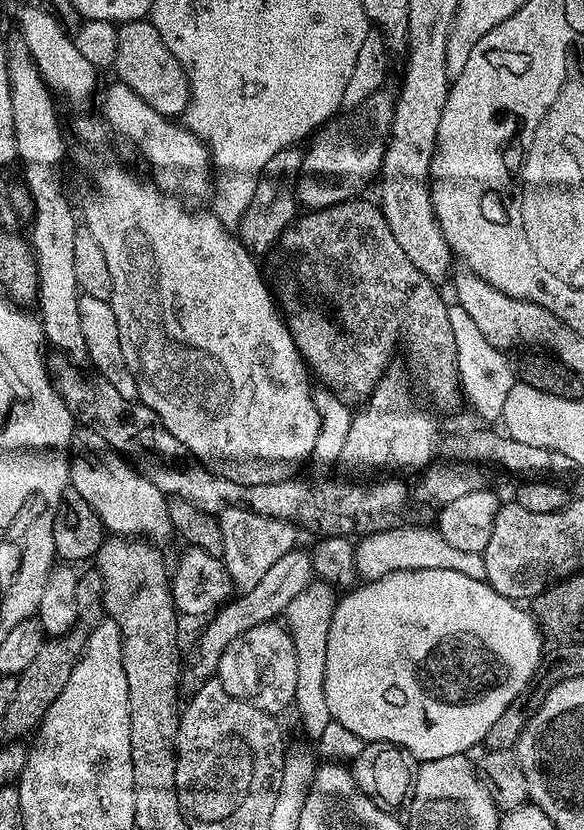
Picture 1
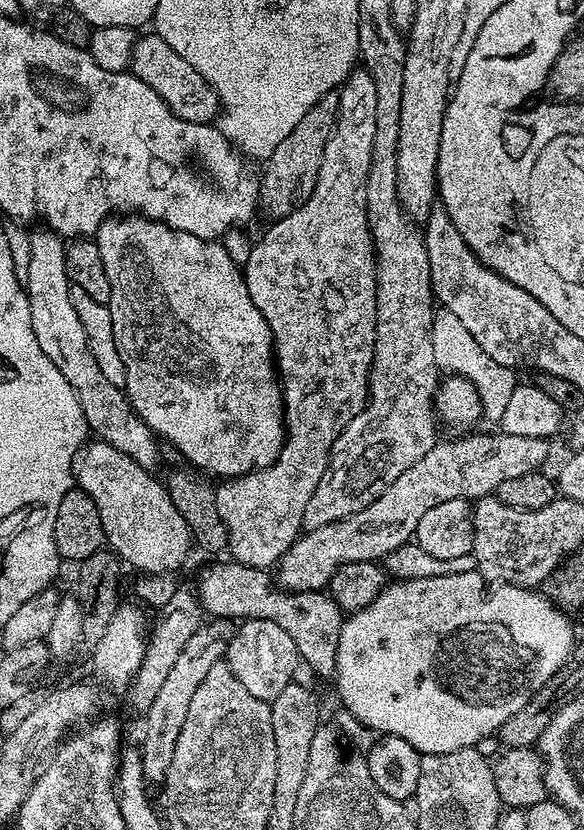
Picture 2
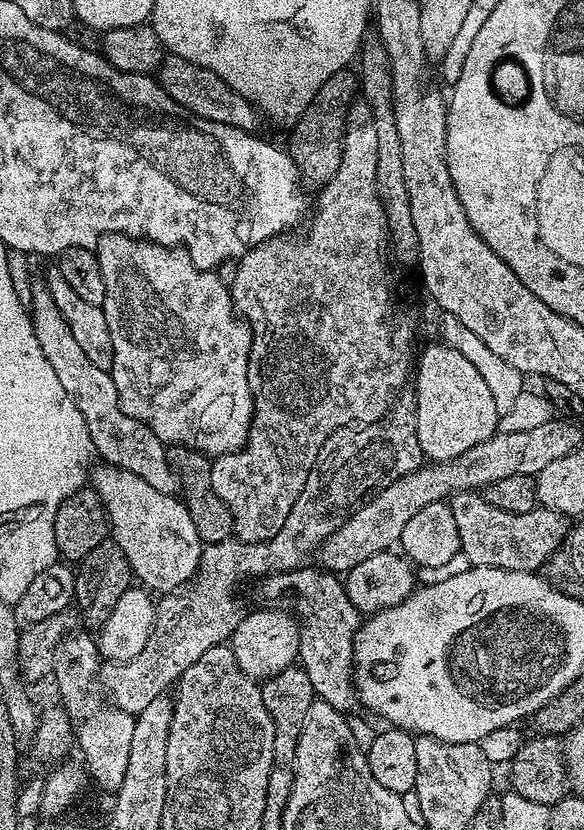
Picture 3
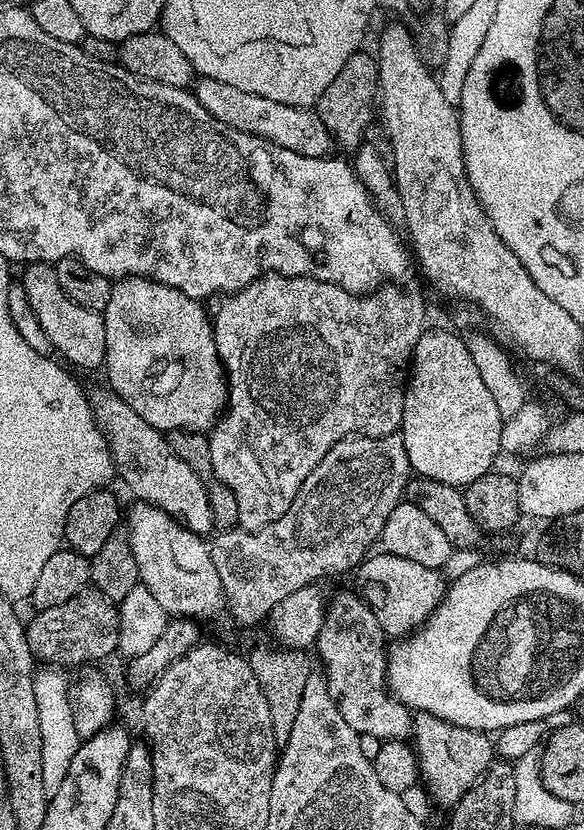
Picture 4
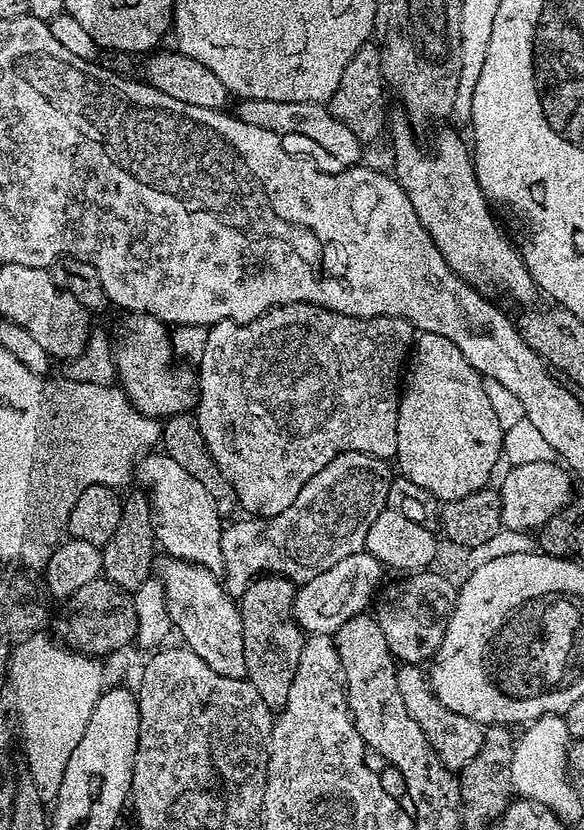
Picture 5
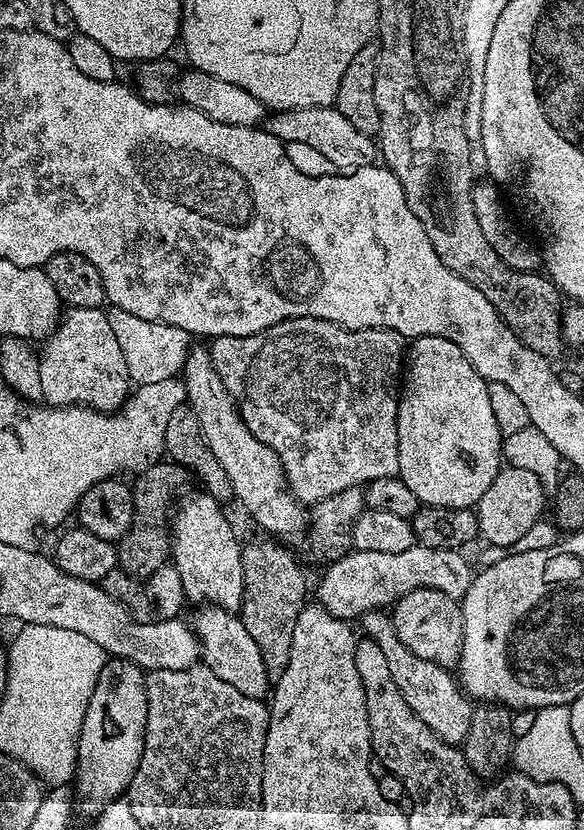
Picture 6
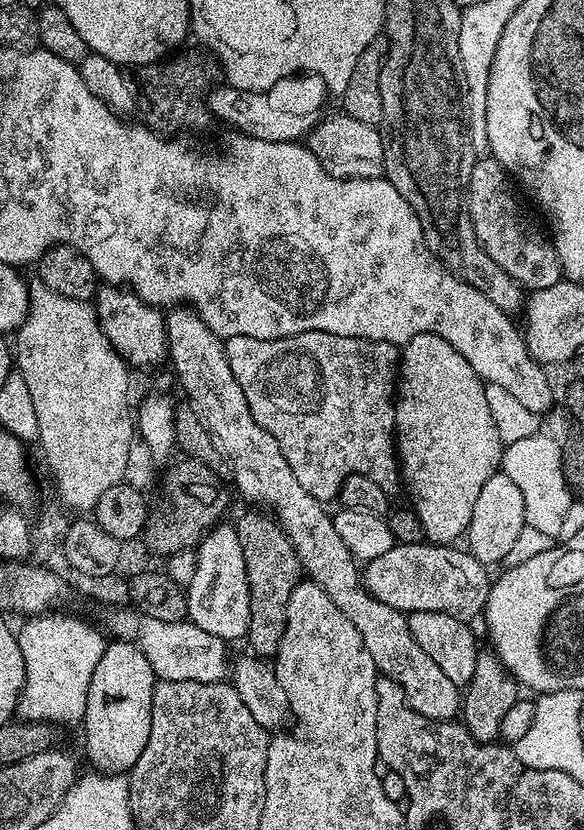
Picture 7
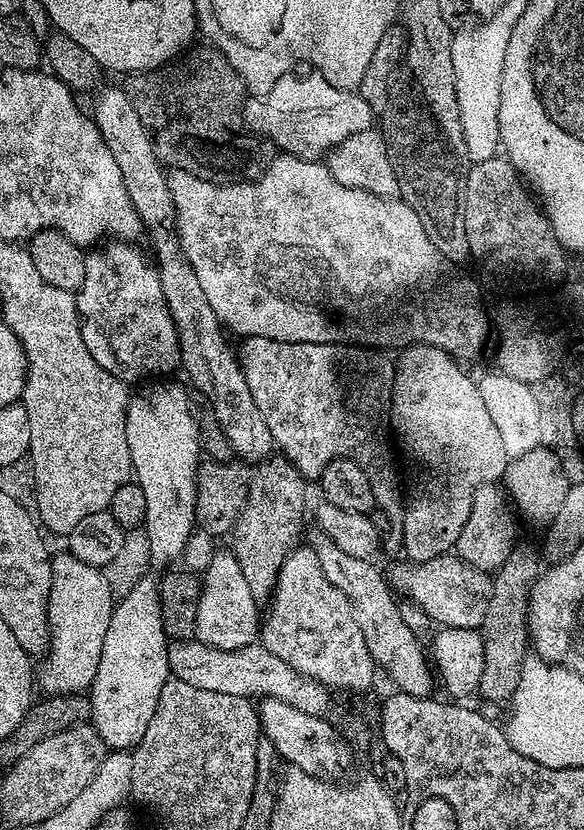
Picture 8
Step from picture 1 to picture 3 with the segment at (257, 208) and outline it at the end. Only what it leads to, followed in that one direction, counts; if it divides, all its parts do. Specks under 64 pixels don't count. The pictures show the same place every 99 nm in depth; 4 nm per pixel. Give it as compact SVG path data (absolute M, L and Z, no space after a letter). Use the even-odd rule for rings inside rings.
M345 70L334 74L334 78L326 78L322 90L314 94L314 102L310 102L310 106L306 106L304 113L295 121L296 129L293 130L292 136L296 139L296 145L290 148L290 155L305 185L323 186L335 174L340 161L340 146L344 139L346 114L357 96L358 76L355 71Z

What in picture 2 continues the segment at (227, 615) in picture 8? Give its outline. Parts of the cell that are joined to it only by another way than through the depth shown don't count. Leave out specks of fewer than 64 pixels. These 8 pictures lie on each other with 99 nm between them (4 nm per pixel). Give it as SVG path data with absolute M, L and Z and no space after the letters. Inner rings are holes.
M51 230L33 231L30 235L30 270L23 280L23 285L30 302L30 322L34 326L34 338L38 338L38 346L42 346L42 354L58 366L58 374L70 382L70 390L78 398L78 406L82 406L82 414L86 418L91 435L109 444L114 450L126 454L138 466L149 470L155 469L160 460L158 437L148 423L132 409L126 399L123 388L114 386L106 374L98 367L94 354L90 354L90 346L86 342L86 330L82 330L82 322L78 322L78 310L74 310L74 302L70 302L70 281L66 274L65 237Z

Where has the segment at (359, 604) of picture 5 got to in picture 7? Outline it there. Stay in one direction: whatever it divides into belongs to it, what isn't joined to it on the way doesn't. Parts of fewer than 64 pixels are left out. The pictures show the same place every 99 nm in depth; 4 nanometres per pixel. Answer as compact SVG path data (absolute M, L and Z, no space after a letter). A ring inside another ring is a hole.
M396 543L386 554L367 561L362 572L369 594L394 606L402 613L434 610L459 620L475 621L483 613L490 587L489 569L472 557L472 553L446 544Z

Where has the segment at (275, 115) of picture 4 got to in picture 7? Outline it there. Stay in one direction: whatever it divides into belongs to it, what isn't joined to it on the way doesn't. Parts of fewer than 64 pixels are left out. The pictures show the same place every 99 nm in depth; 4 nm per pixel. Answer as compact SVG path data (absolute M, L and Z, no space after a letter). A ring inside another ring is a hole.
M347 114L325 115L320 123L308 133L306 147L322 162L322 166L339 180L375 180L384 176L384 142L379 127L358 122Z

